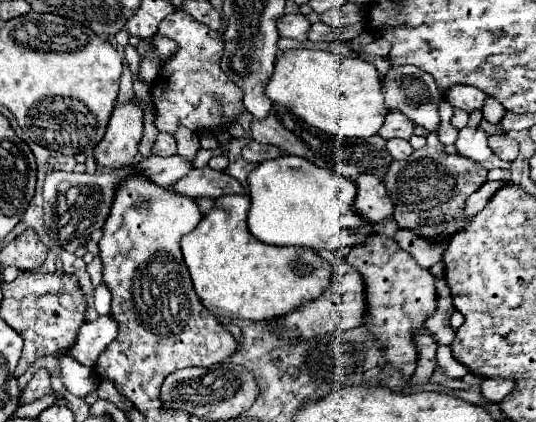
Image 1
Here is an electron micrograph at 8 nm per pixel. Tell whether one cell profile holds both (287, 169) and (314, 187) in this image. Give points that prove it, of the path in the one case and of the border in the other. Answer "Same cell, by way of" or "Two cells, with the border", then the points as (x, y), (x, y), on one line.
Same cell, by way of (302, 178)

